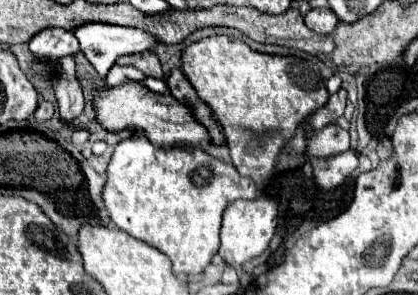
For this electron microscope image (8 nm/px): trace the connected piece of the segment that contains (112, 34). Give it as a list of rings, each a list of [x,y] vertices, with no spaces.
[[[95,22],[77,28],[75,36],[81,44],[81,52],[95,66],[101,80],[105,80],[109,68],[115,64],[115,58],[141,52],[141,48],[153,50],[157,44],[161,44],[145,30]]]

